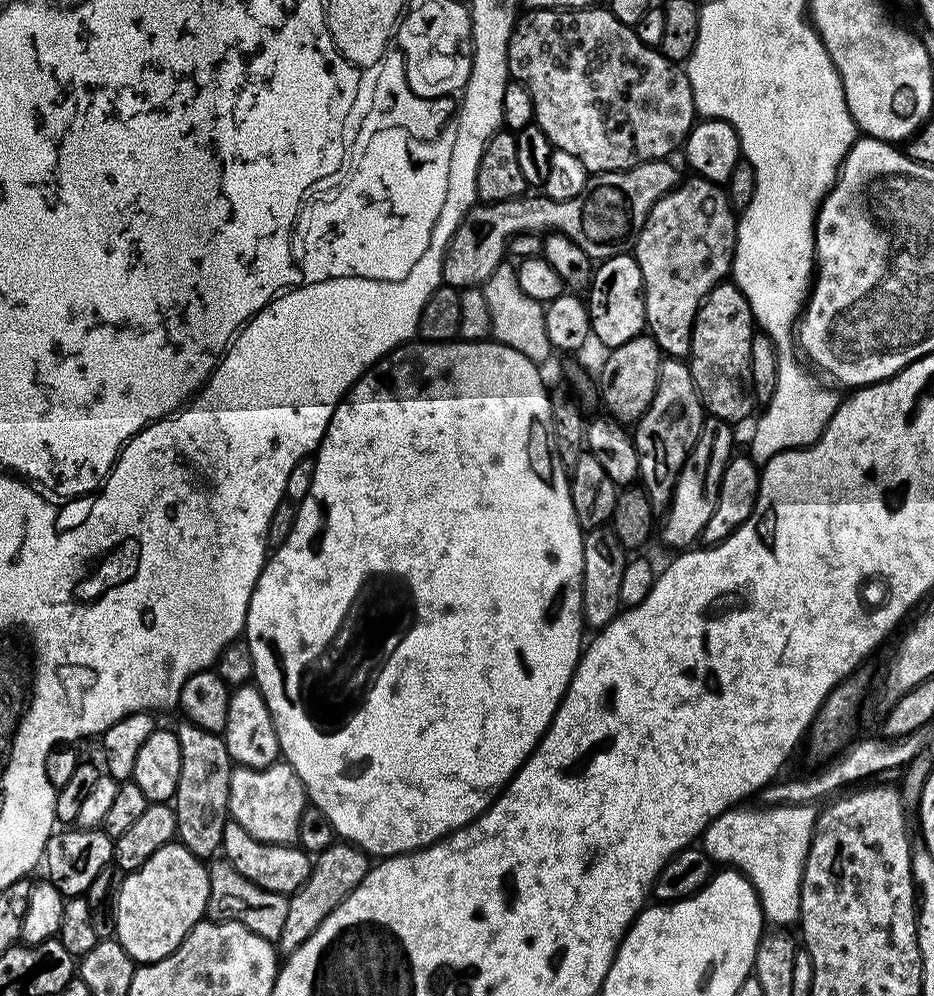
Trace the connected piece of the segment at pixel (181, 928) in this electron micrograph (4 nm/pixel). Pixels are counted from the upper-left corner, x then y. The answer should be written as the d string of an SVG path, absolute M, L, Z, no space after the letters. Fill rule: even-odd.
M173 842L162 846L158 854L150 854L150 858L146 858L141 868L125 875L114 901L114 939L123 946L132 960L140 964L151 964L153 960L160 960L182 943L192 927L205 919L207 912L204 911L210 908L212 887L208 881L208 868L200 864L203 864L201 857L195 856L185 844Z

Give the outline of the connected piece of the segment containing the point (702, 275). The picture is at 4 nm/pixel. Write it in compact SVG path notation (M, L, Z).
M692 178L696 180L688 180L677 183L676 187L671 188L664 196L659 196L654 202L654 206L648 211L646 222L636 233L634 237L634 255L638 262L638 270L642 270L642 282L644 283L644 323L647 331L650 333L656 345L660 348L661 353L668 358L684 358L691 353L692 350L692 327L696 324L696 315L700 312L700 307L704 305L704 301L708 299L708 295L729 279L732 271L732 259L736 253L736 226L738 223L737 213L729 200L729 193L723 187L714 182L703 178Z

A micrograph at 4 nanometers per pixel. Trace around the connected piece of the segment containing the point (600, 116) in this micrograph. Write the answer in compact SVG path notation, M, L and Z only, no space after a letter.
M593 6L577 8L575 10L557 10L555 8L533 8L525 11L517 19L516 26L512 30L512 37L508 39L508 71L513 81L526 87L529 98L532 100L535 112L534 124L546 134L553 149L560 149L566 154L578 158L588 174L603 174L605 172L625 172L627 168L634 168L653 158L671 157L671 152L681 147L692 131L694 117L697 115L696 103L692 97L692 87L687 75L680 72L675 63L667 56L661 54L655 47L646 47L640 41L631 27L622 22L609 11L607 7Z

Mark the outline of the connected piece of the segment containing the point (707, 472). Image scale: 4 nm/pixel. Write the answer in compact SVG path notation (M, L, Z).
M712 418L696 438L690 462L685 464L676 480L676 491L666 512L668 521L664 524L664 540L670 547L676 548L672 550L684 550L695 545L692 543L701 539L706 522L710 522L710 514L714 514L724 471L734 455L732 428L731 423Z

